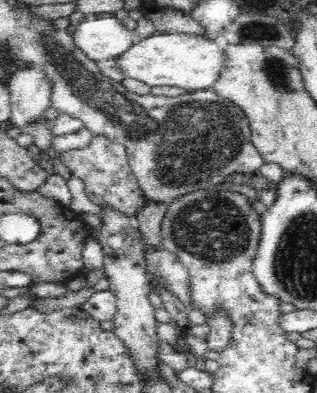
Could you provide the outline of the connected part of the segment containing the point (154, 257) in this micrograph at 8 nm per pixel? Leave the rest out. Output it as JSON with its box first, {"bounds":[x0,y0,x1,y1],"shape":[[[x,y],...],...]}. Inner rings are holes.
{"bounds":[145,243,196,310],"shape":[[[146,243],[145,246],[147,246],[145,259],[147,260],[148,276],[149,281],[151,281],[151,287],[154,289],[152,283],[157,278],[165,278],[165,280],[171,284],[169,290],[173,290],[175,295],[183,300],[185,307],[189,310],[196,309],[196,307],[190,303],[190,297],[188,296],[186,269],[176,262],[174,254],[169,253],[162,246],[159,247],[159,251],[152,249],[152,247],[146,245]]]}

